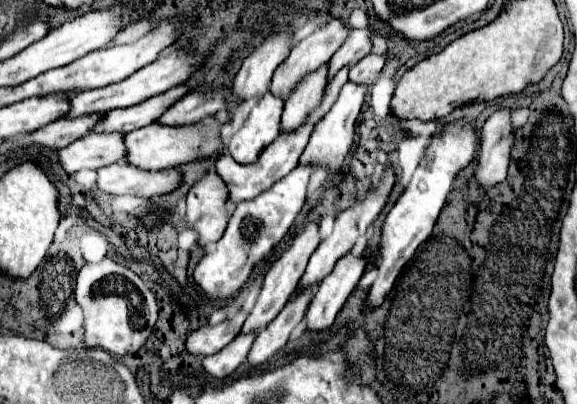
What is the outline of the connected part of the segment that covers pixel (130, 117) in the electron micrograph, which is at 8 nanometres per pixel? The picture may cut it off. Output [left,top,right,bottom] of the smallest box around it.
[97,84,191,132]

